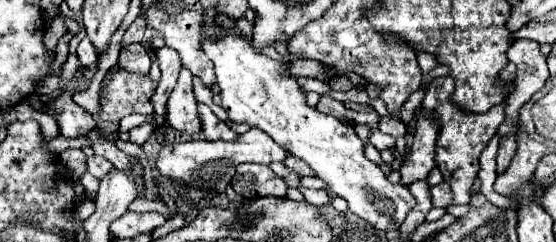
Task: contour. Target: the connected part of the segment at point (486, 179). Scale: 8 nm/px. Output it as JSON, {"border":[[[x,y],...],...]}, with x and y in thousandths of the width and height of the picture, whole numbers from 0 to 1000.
{"border":[[[892,554],[892,562],[885,562],[878,612],[871,612],[871,628],[863,645],[863,711],[860,711],[860,736],[867,744],[867,802],[885,843],[892,843],[903,868],[921,868],[924,860],[921,851],[921,826],[892,802],[888,777],[885,777],[885,760],[892,744],[892,636],[896,636],[896,603],[899,603],[899,570]]]}

